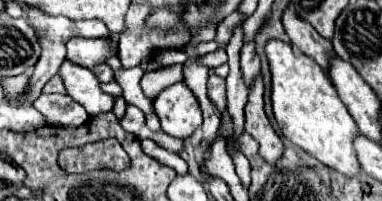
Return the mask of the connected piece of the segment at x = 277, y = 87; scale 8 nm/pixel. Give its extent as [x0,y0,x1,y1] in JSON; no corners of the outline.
[266,41,360,177]

